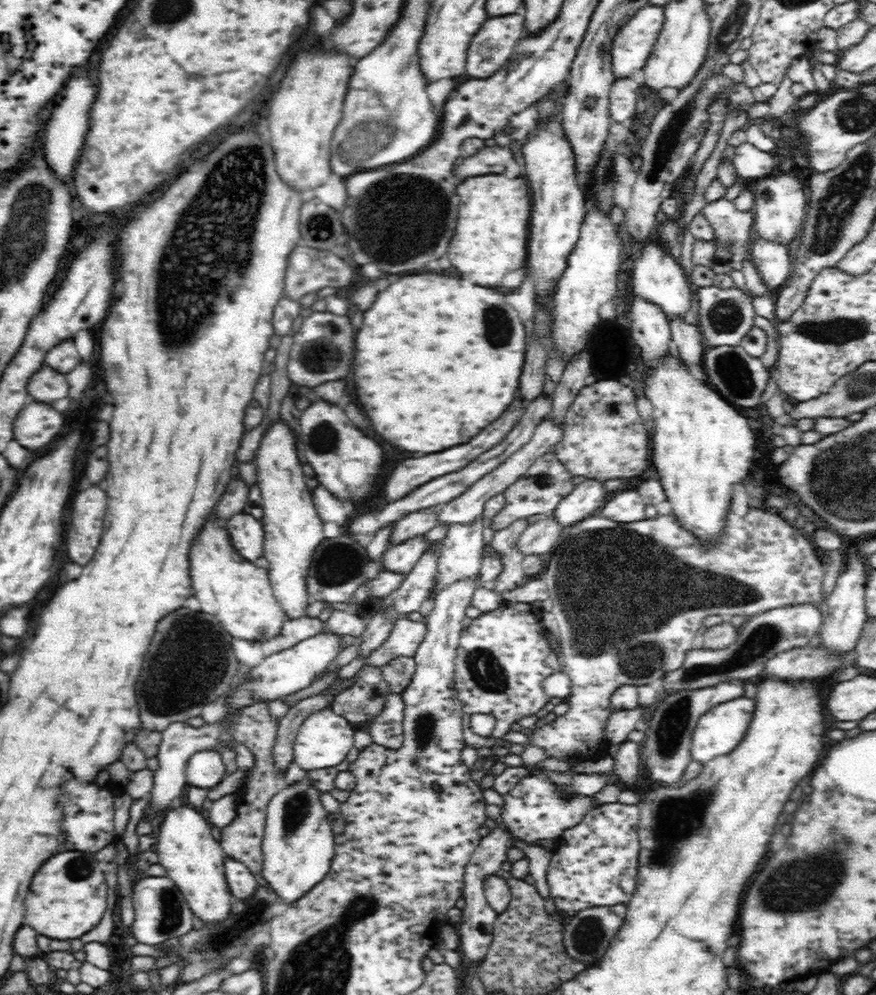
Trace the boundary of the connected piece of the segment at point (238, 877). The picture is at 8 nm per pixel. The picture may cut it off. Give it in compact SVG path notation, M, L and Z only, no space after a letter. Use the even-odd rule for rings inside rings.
M225 857L223 865L230 893L234 896L234 900L248 902L252 895L256 895L258 892L259 885L256 883L254 875L244 863L230 857Z

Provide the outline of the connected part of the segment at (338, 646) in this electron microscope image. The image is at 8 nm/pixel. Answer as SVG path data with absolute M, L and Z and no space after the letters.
M314 632L312 637L305 637L291 647L288 647L276 654L268 655L261 663L252 667L250 671L251 681L244 683L229 700L232 709L240 709L250 704L254 698L259 700L276 700L280 696L294 694L306 686L310 686L313 680L318 679L327 670L332 661L338 658L343 650L343 636L331 632Z

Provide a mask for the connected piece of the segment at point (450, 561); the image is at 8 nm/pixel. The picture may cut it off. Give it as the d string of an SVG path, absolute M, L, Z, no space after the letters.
M482 516L478 517L475 523L469 525L450 525L445 538L443 538L443 545L444 548L442 548L438 560L438 573L432 580L432 588L428 590L428 597L430 597L431 591L435 593L442 592L453 582L469 579L478 573L478 570L482 567L481 563L486 546L482 536Z

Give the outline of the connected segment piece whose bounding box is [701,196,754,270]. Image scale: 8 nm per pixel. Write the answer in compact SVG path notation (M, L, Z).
M720 196L716 200L706 200L701 211L715 230L717 239L720 242L727 242L731 248L731 255L725 266L740 270L742 262L748 258L750 252L748 246L754 225L752 209L738 210L733 200Z

